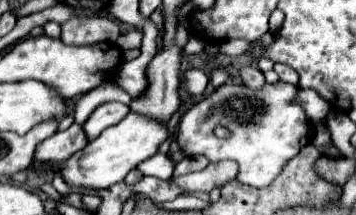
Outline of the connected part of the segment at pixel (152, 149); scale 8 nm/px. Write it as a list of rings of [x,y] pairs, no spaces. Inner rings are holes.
[[[128,113],[118,125],[104,129],[104,133],[96,137],[96,141],[90,141],[82,151],[62,161],[56,175],[60,175],[68,185],[74,185],[74,187],[84,187],[92,191],[108,189],[110,185],[120,183],[132,167],[156,155],[158,145],[166,137],[168,137],[168,129],[164,123],[156,123],[156,119],[150,119],[138,113]]]

